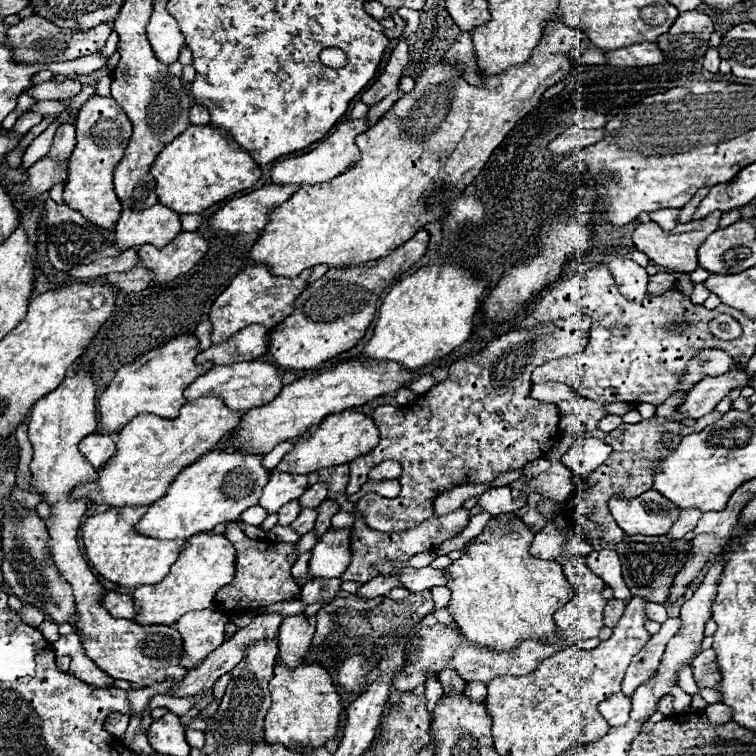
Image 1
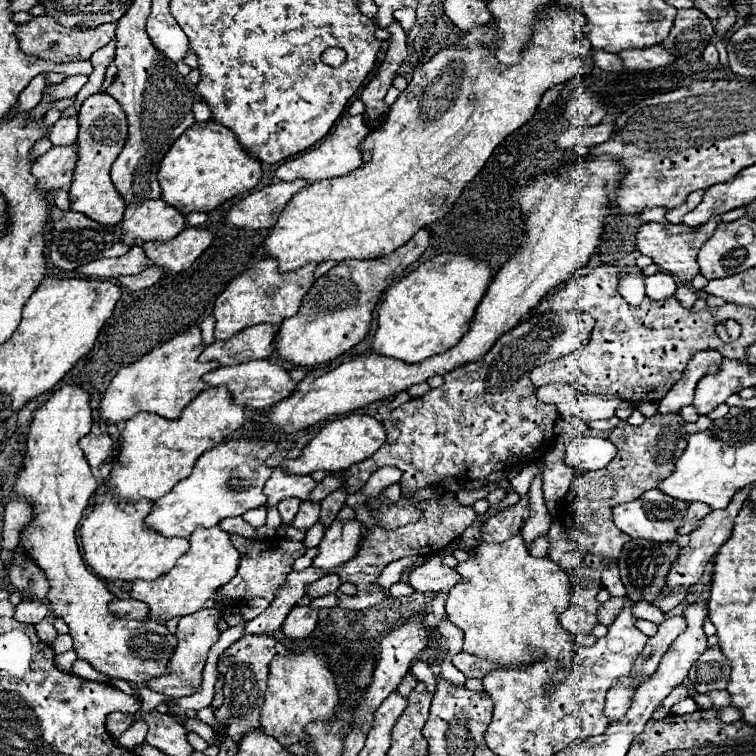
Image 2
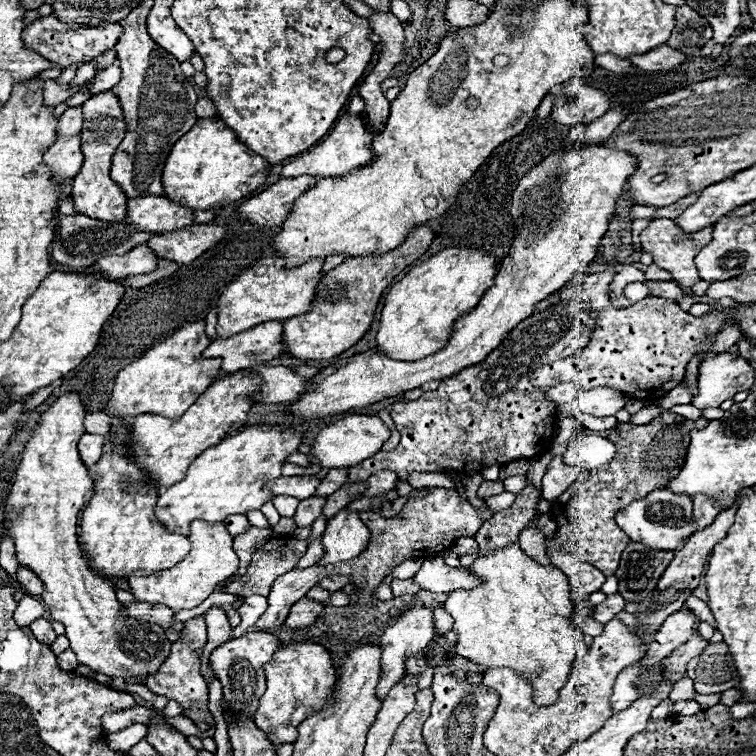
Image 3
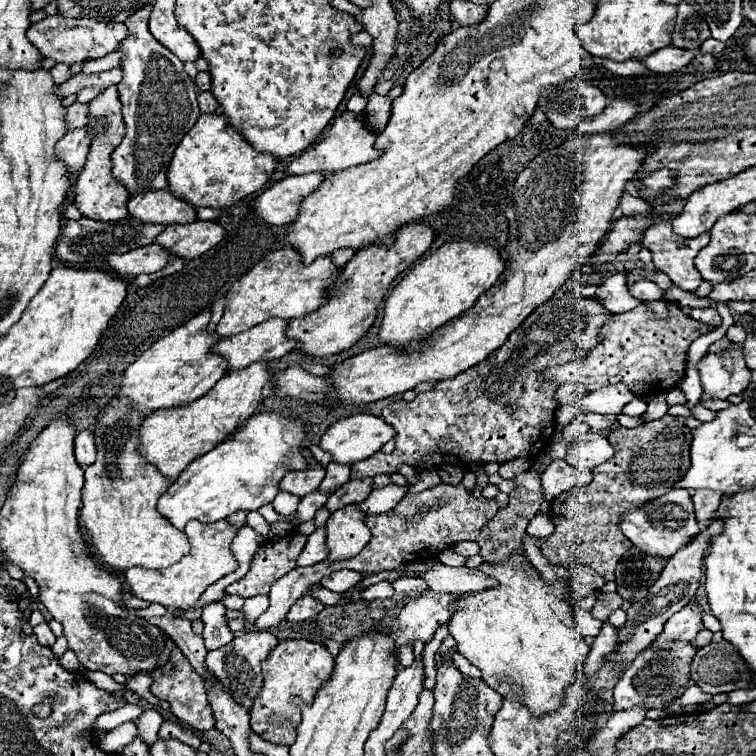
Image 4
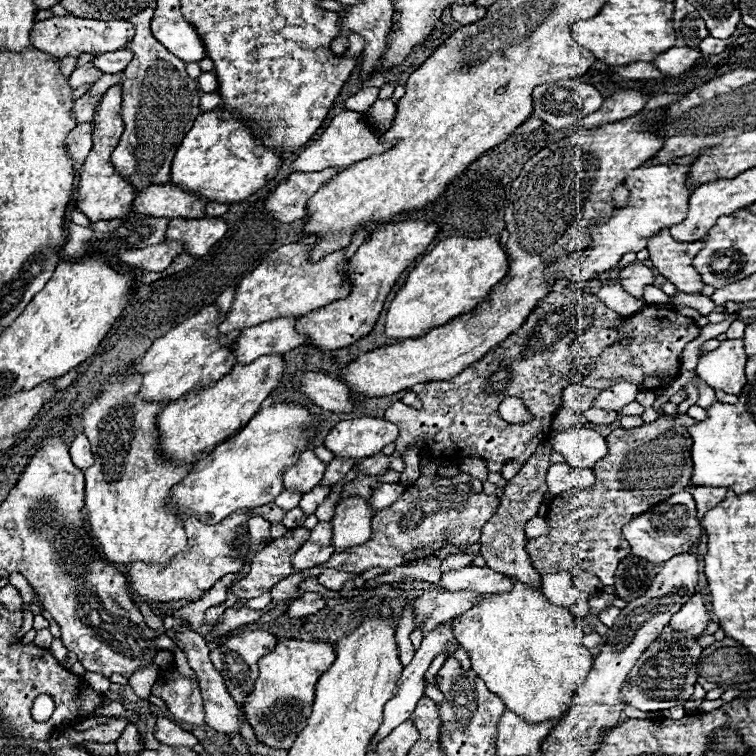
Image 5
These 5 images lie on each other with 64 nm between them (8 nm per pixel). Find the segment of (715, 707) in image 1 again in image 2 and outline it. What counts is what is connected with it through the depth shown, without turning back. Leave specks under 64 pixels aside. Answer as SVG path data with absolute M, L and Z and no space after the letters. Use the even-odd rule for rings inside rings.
M726 706L726 708L722 708L718 716L720 716L720 720L722 720L722 722L726 722L726 724L736 722L736 720L742 720L742 712L740 712L740 710L736 710L734 706Z

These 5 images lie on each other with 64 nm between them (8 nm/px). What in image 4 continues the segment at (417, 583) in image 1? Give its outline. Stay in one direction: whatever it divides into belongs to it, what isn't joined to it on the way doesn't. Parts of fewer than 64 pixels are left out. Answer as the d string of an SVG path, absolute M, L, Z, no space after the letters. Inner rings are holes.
M436 564L430 572L424 574L424 580L434 592L458 592L458 594L482 592L498 586L496 578L484 574L478 568L468 568L468 566L452 568L444 564Z

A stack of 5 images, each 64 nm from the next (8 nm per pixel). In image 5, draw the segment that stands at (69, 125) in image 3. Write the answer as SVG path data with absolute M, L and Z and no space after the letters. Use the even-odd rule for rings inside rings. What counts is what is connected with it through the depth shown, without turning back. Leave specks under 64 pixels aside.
M84 94L82 98L76 100L74 104L74 118L76 122L90 122L94 118L94 110L96 106L100 104L100 98L102 96L90 96L90 94Z

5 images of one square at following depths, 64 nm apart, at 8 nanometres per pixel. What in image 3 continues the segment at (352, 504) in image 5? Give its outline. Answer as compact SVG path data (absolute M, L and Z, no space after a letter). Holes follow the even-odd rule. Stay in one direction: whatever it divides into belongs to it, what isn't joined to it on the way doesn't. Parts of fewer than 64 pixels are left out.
M340 510L334 518L328 520L322 544L324 544L324 558L320 564L336 564L344 560L356 558L368 544L370 532L362 524L360 514L356 510Z

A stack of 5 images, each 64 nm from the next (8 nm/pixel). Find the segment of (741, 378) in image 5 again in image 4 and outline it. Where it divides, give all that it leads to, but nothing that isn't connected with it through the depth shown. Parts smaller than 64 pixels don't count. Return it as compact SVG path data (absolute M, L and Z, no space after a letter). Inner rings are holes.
M730 342L722 352L706 354L698 362L698 372L704 394L710 394L718 400L740 394L750 382L750 370L744 362L742 346L738 342Z

